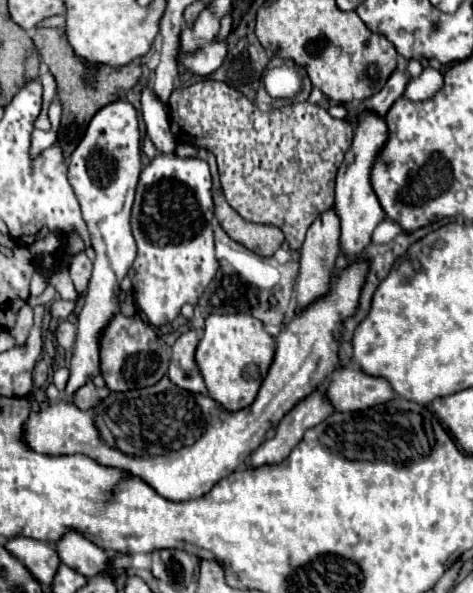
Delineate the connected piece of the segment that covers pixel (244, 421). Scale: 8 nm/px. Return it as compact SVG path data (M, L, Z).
M346 256L342 258L346 264L338 268L338 272L334 274L332 288L324 296L320 296L320 300L314 300L306 308L296 310L294 316L288 320L288 324L282 328L282 332L274 338L276 352L274 352L272 366L258 390L256 400L248 408L242 408L238 412L222 410L210 396L182 390L176 384L172 384L168 376L164 376L152 388L112 392L96 408L90 410L80 410L68 400L58 400L58 402L50 402L46 408L38 412L30 412L22 428L26 446L38 454L48 454L48 456L84 454L102 466L118 468L144 480L162 498L172 502L204 496L206 492L212 490L212 486L218 480L230 476L234 470L244 466L246 456L250 456L264 442L266 432L270 428L276 428L276 424L284 418L284 414L288 414L300 400L304 400L314 390L318 390L338 366L344 320L348 320L352 312L356 312L356 300L360 300L360 284L364 284L364 272L368 272L368 264L360 264L360 260L356 258L346 258Z

